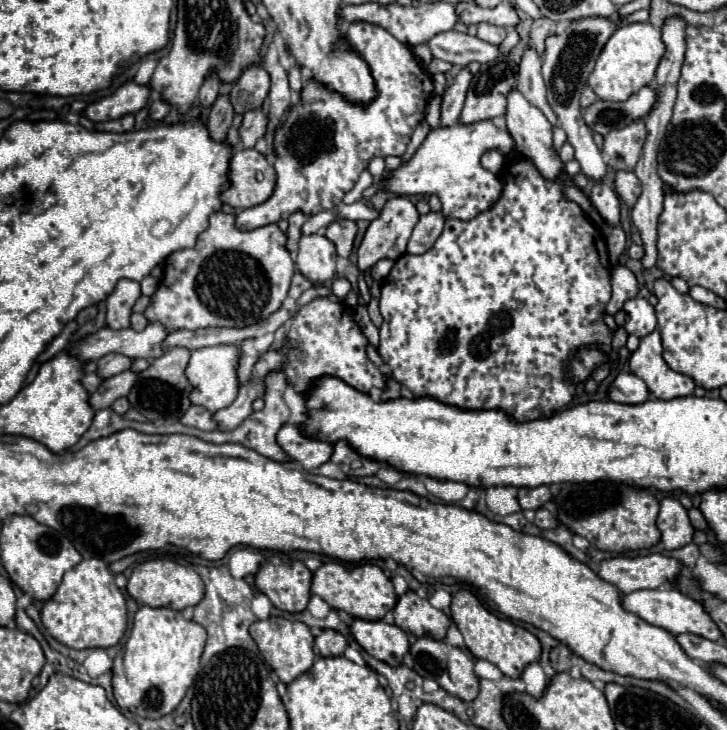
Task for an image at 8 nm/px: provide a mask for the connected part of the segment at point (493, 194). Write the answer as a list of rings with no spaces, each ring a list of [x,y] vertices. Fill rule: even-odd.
[[[490,120],[476,124],[454,124],[454,126],[438,126],[428,132],[422,146],[414,152],[414,156],[400,164],[396,170],[388,172],[386,180],[378,182],[378,190],[394,192],[398,196],[412,194],[436,194],[442,202],[444,218],[472,220],[480,212],[492,208],[492,204],[502,196],[504,182],[482,168],[480,156],[486,150],[510,152],[514,148],[514,140],[506,130],[496,128]]]

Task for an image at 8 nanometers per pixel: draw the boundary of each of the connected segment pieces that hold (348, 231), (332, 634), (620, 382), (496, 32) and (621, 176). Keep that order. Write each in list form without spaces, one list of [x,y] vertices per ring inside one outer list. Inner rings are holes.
[[[338,218],[326,228],[326,236],[336,244],[338,256],[342,256],[342,258],[350,256],[356,232],[358,232],[358,224],[348,218]]]
[[[322,630],[322,634],[315,638],[313,650],[320,656],[340,656],[346,650],[346,638],[336,630]]]
[[[618,374],[610,386],[610,400],[620,404],[642,404],[650,398],[646,382],[636,374]]]
[[[480,24],[478,26],[478,34],[476,34],[480,40],[484,42],[490,42],[490,44],[502,44],[504,38],[506,38],[506,30],[500,28],[500,26],[492,26],[492,24]]]
[[[620,170],[616,172],[616,194],[620,196],[622,202],[626,202],[628,206],[636,204],[638,196],[640,196],[640,180],[636,180],[634,172],[626,172]]]

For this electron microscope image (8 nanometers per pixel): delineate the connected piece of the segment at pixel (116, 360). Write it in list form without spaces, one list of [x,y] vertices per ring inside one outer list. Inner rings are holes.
[[[106,354],[98,360],[98,374],[102,378],[110,378],[110,376],[116,376],[124,370],[128,370],[132,366],[132,360],[128,356],[122,356],[122,354]]]

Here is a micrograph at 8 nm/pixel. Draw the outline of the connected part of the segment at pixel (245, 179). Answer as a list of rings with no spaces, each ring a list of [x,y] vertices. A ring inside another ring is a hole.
[[[236,150],[230,160],[230,188],[220,198],[232,208],[252,208],[266,202],[274,186],[276,172],[258,150]]]

